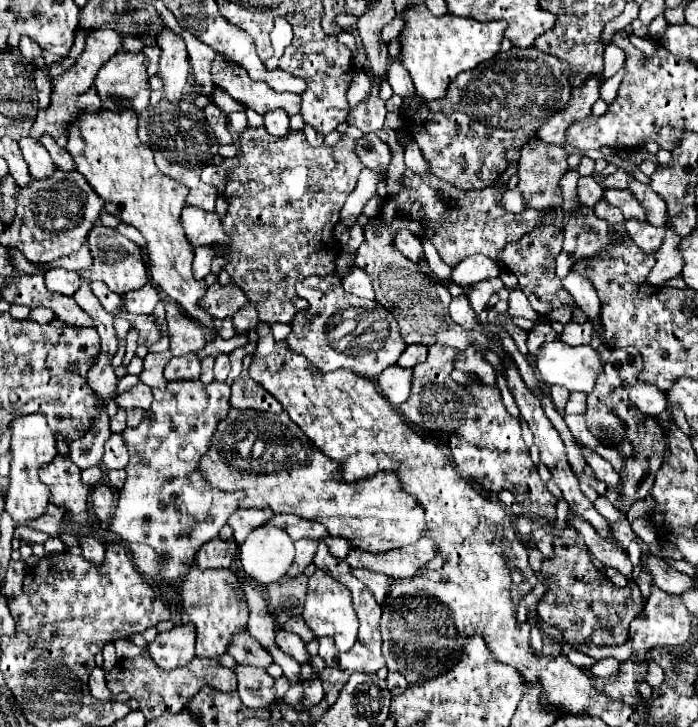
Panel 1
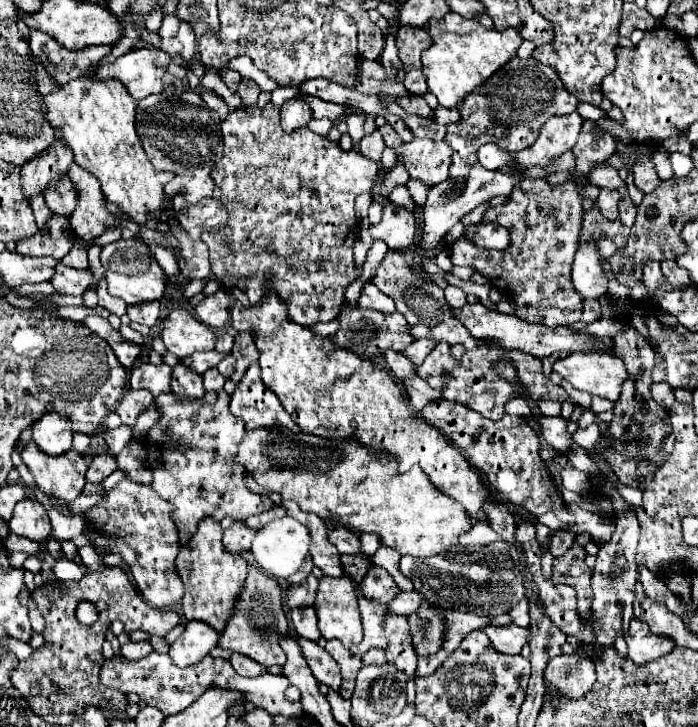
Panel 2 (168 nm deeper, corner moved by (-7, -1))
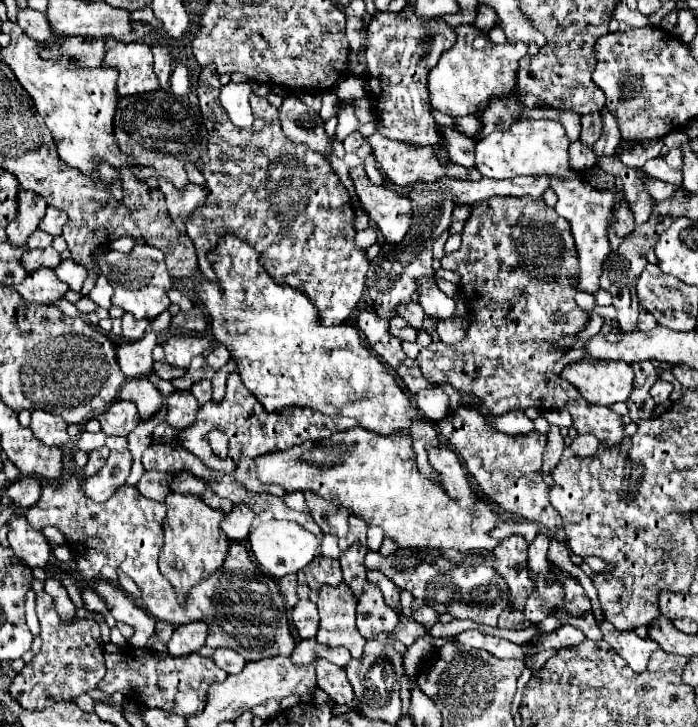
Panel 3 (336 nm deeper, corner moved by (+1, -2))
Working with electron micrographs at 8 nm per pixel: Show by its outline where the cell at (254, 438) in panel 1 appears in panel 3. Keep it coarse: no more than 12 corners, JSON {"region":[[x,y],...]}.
{"region":[[410,435],[314,443],[304,491],[398,547],[492,551],[500,513],[420,475]]}

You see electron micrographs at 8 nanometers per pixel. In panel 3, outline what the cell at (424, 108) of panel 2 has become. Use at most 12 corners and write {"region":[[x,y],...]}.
{"region":[[442,129],[450,161],[474,167],[476,141],[456,129]]}

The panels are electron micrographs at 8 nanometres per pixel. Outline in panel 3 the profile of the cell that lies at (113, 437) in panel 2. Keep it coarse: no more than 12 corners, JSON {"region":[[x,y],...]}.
{"region":[[82,431],[76,449],[90,453],[102,447],[106,435]]}

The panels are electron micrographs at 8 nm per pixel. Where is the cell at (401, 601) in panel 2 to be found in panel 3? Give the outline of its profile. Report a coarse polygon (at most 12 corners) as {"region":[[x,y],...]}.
{"region":[[428,605],[412,611],[410,607],[402,609],[402,615],[418,619],[426,631],[440,621],[434,609]]}

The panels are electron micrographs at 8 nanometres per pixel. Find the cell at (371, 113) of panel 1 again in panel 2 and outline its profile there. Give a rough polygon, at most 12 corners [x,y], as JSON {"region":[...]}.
{"region":[[390,124],[378,128],[404,158],[412,178],[430,186],[448,180],[446,142],[414,138],[404,144]]}

